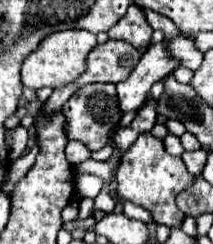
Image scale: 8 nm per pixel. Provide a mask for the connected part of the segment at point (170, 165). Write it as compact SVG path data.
M140 133L138 139L130 145L130 149L124 151L122 161L116 169L118 195L126 197L134 205L140 205L140 207L152 211L154 221L168 225L168 227L178 227L182 223L184 213L176 207L174 199L176 199L176 193L190 187L194 181L196 181L196 177L186 171L182 157L172 157L166 151L164 141L154 137L152 133Z

